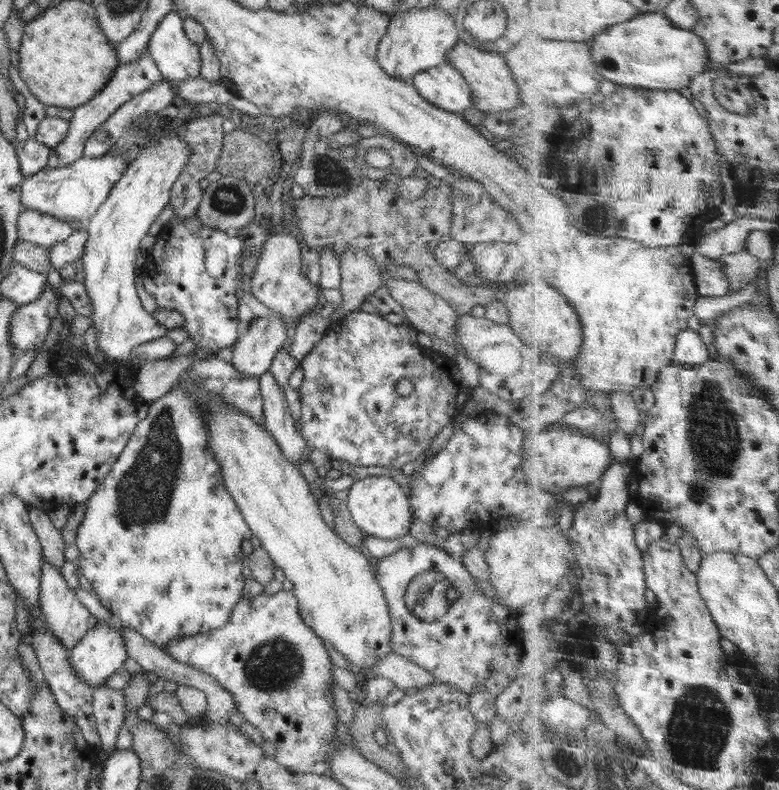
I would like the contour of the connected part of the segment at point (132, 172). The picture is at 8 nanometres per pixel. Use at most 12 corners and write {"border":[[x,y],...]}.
{"border":[[154,139],[85,224],[91,327],[112,363],[168,329],[142,307],[140,240],[190,150]]}

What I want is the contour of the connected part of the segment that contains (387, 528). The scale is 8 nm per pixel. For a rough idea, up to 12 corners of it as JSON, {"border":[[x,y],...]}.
{"border":[[388,474],[353,480],[346,504],[366,535],[412,526],[410,499]]}

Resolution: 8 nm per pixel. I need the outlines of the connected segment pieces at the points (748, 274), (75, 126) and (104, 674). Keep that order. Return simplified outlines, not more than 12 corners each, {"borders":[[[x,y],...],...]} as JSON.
{"borders":[[[748,246],[718,261],[730,279],[730,292],[758,279],[760,258]],[[148,46],[75,109],[46,167],[82,157],[84,142],[128,100],[162,80]],[[99,622],[68,650],[76,676],[104,686],[127,659],[124,638]]]}

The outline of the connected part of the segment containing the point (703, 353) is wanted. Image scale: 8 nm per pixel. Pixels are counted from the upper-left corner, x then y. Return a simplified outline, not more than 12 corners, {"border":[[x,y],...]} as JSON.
{"border":[[696,330],[679,335],[675,362],[701,366],[714,355]]}

